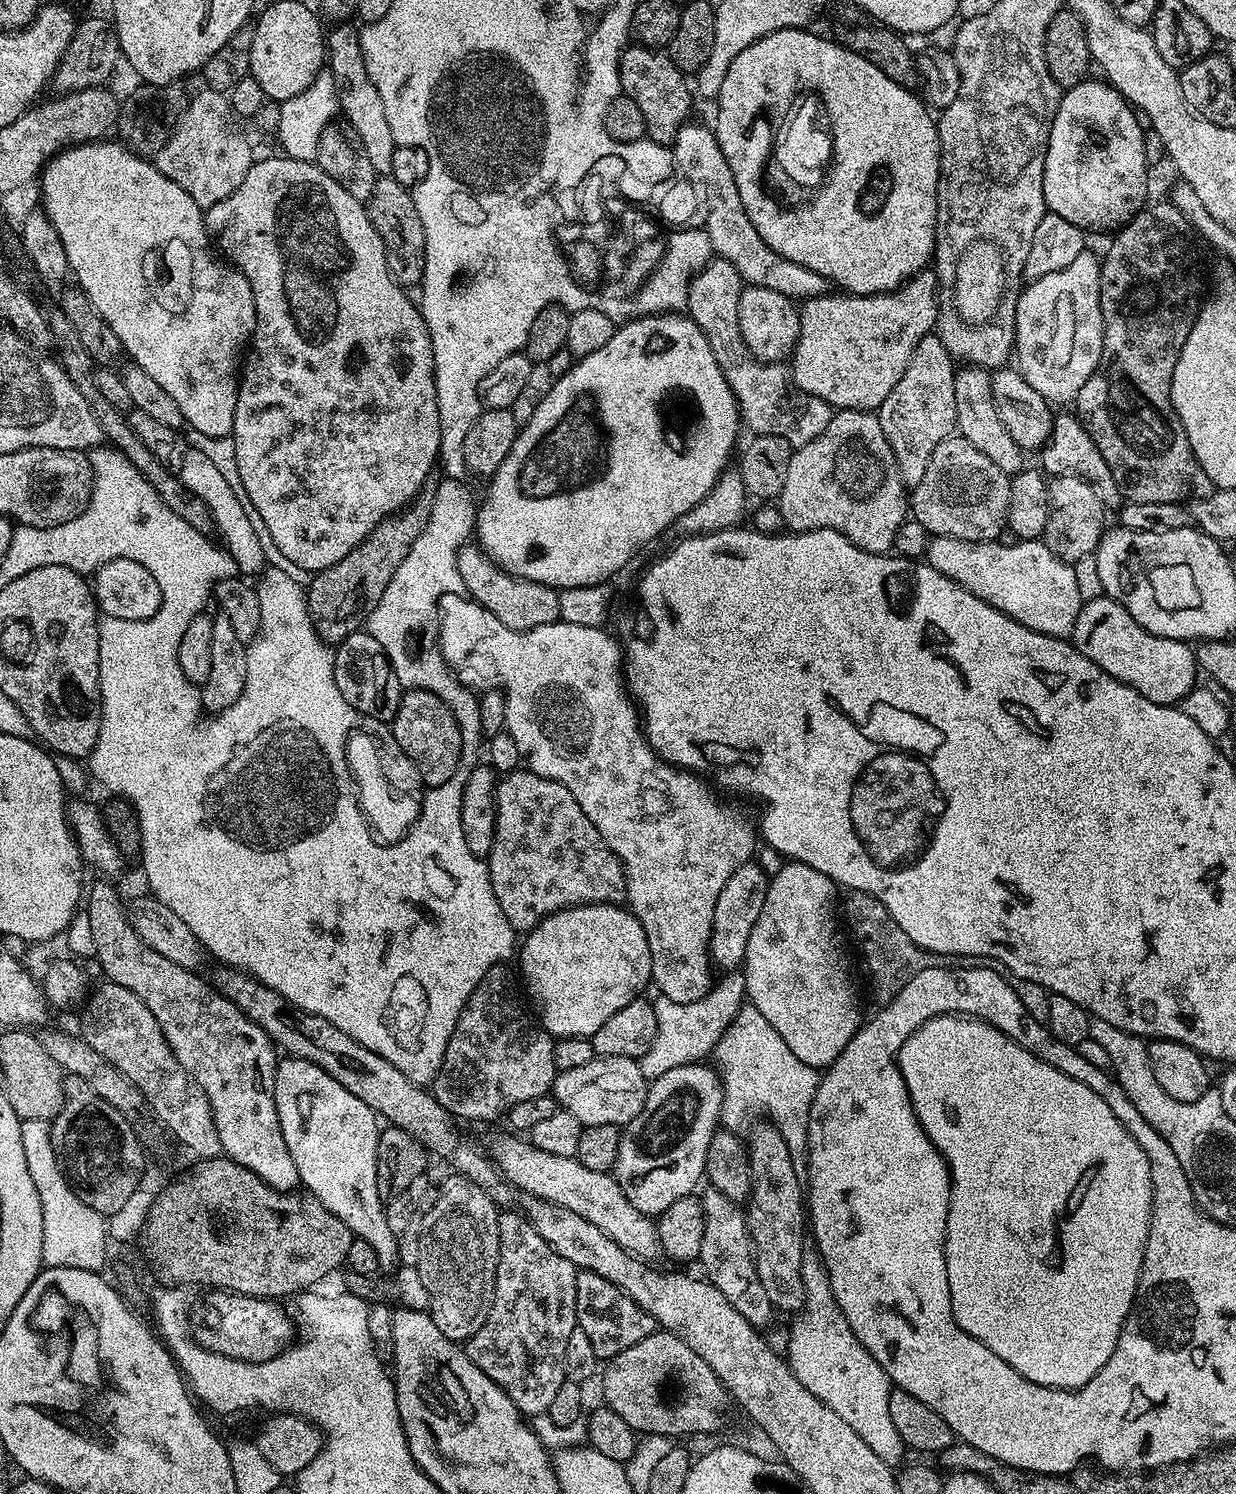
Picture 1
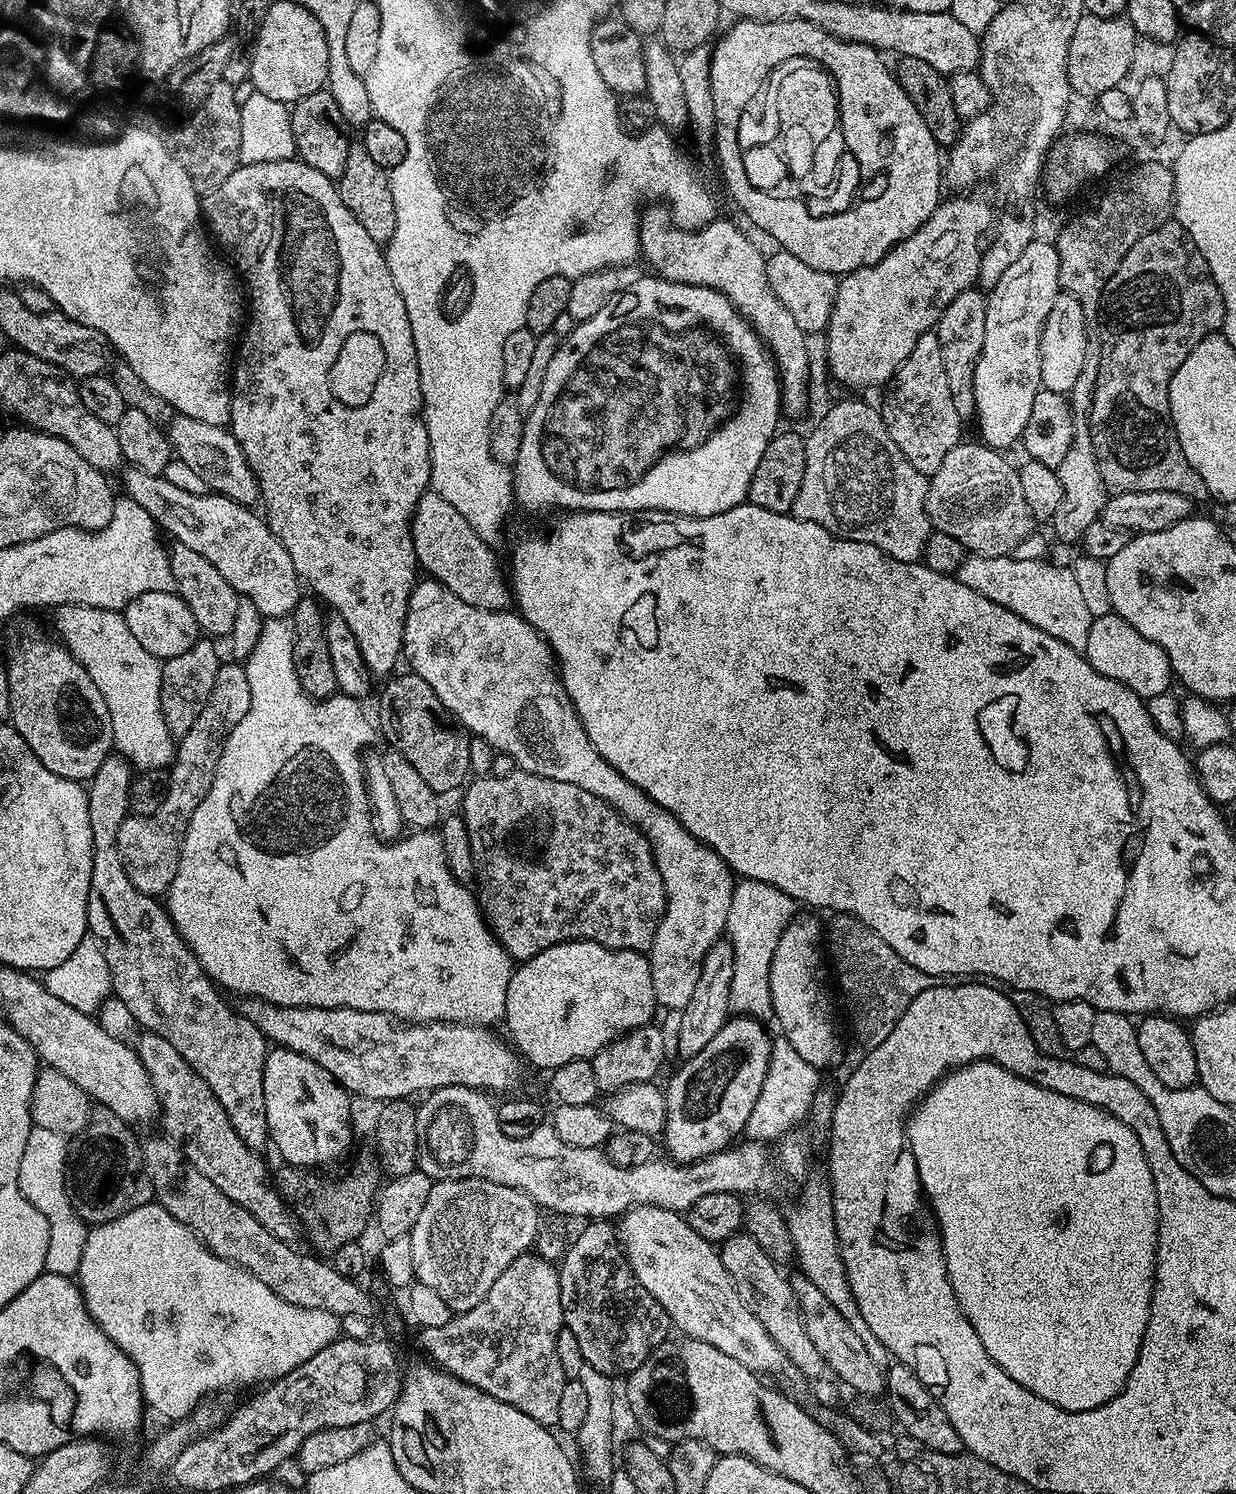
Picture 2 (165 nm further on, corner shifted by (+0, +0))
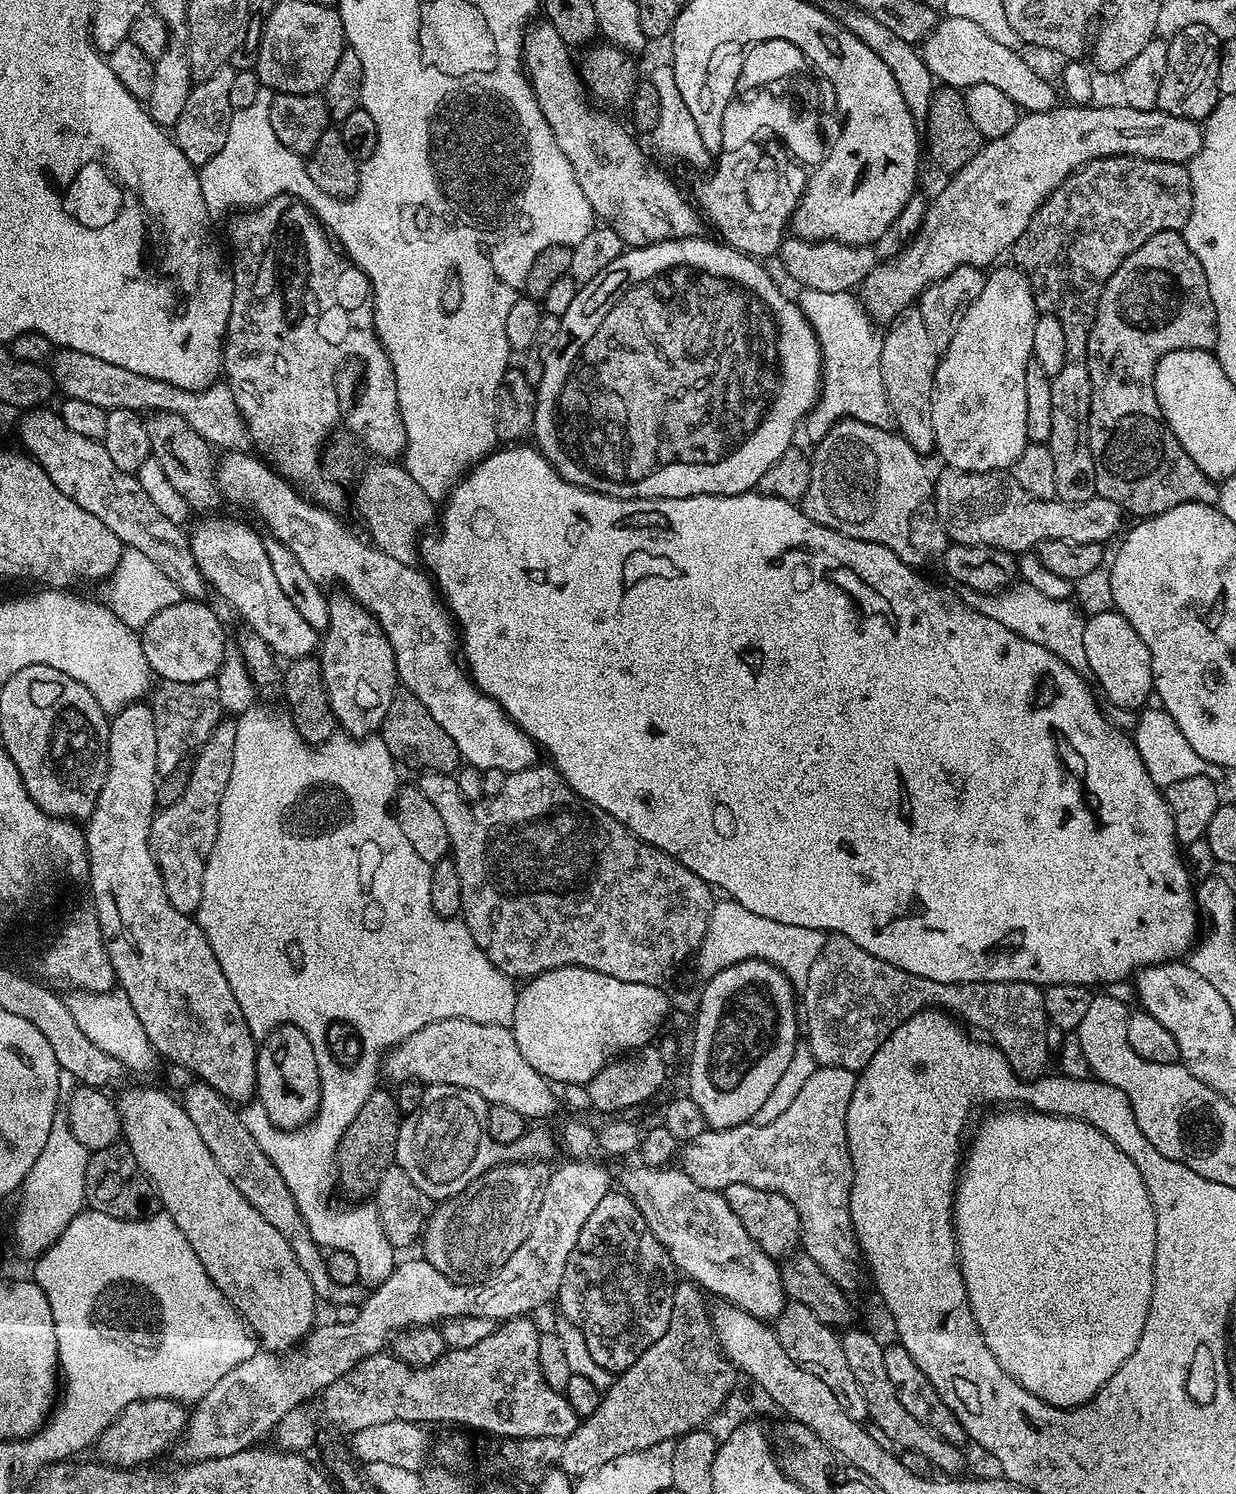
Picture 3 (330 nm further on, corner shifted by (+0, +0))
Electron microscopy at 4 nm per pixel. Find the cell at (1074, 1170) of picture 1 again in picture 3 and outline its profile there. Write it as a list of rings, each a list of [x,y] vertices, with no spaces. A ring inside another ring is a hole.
[[[996,1110],[993,1112],[996,1113],[985,1122],[984,1129],[973,1138],[972,1145],[970,1145],[971,1140],[967,1145],[966,1155],[963,1157],[962,1167],[958,1173],[954,1201],[956,1247],[960,1257],[960,1273],[964,1279],[966,1294],[968,1295],[968,1305],[974,1314],[974,1322],[978,1326],[986,1346],[990,1346],[990,1354],[994,1354],[994,1358],[998,1358],[998,1366],[1002,1366],[1002,1370],[1006,1370],[1006,1374],[1010,1374],[1010,1378],[1014,1378],[1014,1382],[1018,1382],[1026,1390],[1030,1390],[1030,1394],[1034,1394],[1039,1400],[1055,1408],[1067,1408],[1069,1410],[1082,1408],[1100,1393],[1102,1386],[1106,1386],[1110,1382],[1110,1378],[1114,1378],[1114,1374],[1118,1374],[1122,1362],[1126,1362],[1126,1358],[1130,1358],[1137,1346],[1145,1339],[1144,1327],[1147,1326],[1148,1320],[1150,1324],[1150,1317],[1154,1312],[1152,1302],[1152,1295],[1154,1294],[1154,1262],[1156,1261],[1156,1215],[1154,1214],[1154,1206],[1150,1202],[1146,1182],[1142,1182],[1141,1165],[1130,1162],[1130,1158],[1126,1158],[1126,1154],[1122,1154],[1122,1150],[1118,1150],[1118,1146],[1114,1146],[1114,1142],[1110,1142],[1110,1138],[1106,1138],[1106,1134],[1102,1134],[1102,1130],[1098,1130],[1081,1120],[1074,1120],[1069,1116],[1047,1116],[1044,1112],[1031,1110]]]

